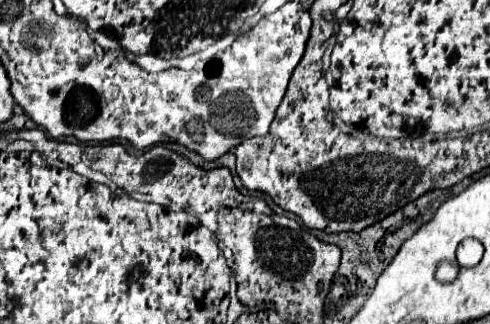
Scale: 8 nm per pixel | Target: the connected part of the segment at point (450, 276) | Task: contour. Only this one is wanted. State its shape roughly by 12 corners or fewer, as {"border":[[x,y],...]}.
{"border":[[441,263],[437,281],[451,281],[457,277],[457,265]]}

